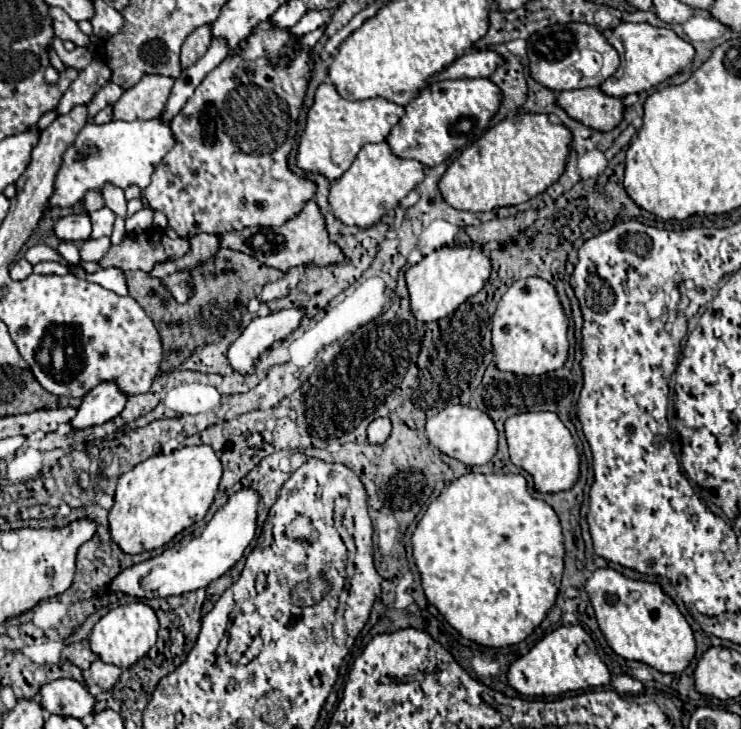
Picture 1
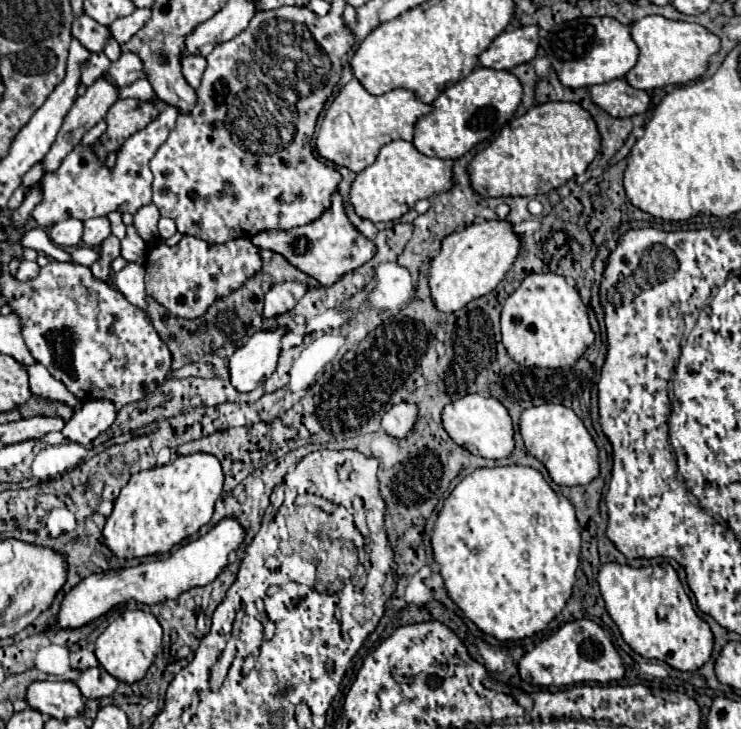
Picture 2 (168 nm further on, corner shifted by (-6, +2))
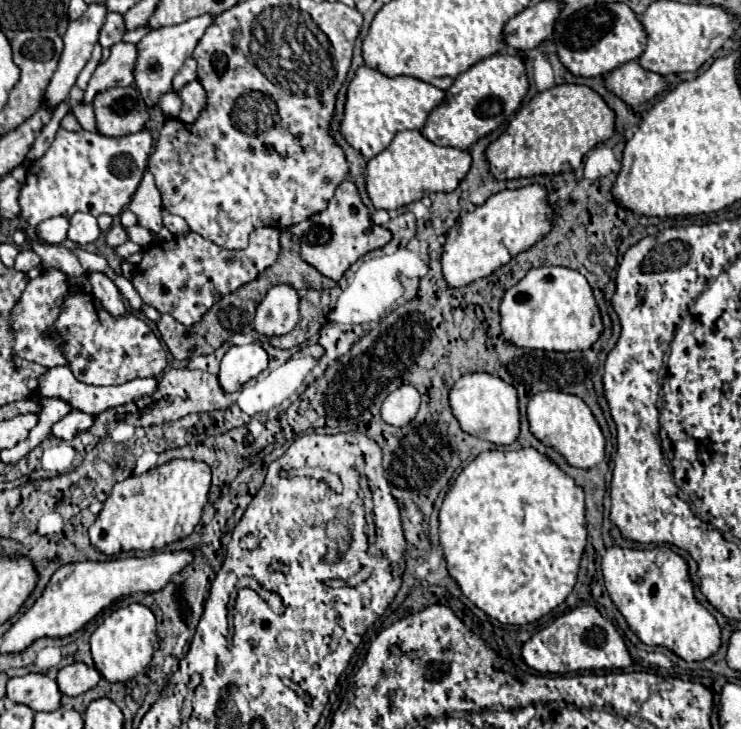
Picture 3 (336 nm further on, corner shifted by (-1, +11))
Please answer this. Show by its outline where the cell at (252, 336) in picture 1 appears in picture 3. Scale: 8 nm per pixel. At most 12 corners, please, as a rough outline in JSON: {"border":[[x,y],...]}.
{"border":[[260,343],[230,347],[220,387],[234,393],[266,367]]}

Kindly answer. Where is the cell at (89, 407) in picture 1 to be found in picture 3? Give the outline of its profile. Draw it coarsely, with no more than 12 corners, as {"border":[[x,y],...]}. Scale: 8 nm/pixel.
{"border":[[74,409],[54,423],[52,435],[72,441],[86,431],[92,415]]}

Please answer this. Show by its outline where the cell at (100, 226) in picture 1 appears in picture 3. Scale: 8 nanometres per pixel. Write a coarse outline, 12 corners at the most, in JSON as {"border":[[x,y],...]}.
{"border":[[70,217],[68,239],[86,245],[100,235],[96,217]]}

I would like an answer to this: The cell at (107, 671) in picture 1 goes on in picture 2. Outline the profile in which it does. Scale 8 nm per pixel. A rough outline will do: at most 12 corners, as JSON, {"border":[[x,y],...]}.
{"border":[[105,668],[85,670],[75,684],[85,698],[115,692],[119,680]]}

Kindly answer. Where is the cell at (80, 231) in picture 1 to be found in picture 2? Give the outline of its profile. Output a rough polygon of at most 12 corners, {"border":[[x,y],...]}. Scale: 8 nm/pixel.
{"border":[[77,218],[57,222],[49,238],[73,248],[81,242],[83,222]]}

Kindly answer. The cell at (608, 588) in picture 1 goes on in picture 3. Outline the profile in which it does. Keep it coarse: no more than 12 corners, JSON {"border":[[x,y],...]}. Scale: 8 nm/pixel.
{"border":[[606,549],[610,599],[642,643],[684,661],[722,645],[688,563]]}

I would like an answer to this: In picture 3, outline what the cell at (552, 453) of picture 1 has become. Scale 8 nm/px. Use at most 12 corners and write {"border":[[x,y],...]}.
{"border":[[576,395],[528,403],[530,431],[580,469],[604,459],[606,437]]}

